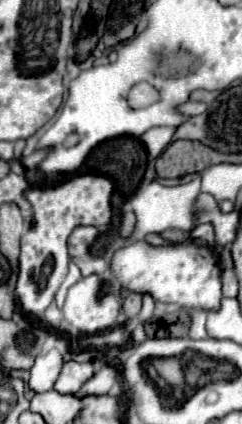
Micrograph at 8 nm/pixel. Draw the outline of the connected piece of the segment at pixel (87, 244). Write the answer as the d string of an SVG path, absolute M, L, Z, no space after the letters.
M77 227L69 237L69 255L71 257L87 257L91 255L91 245L97 239L97 227Z

